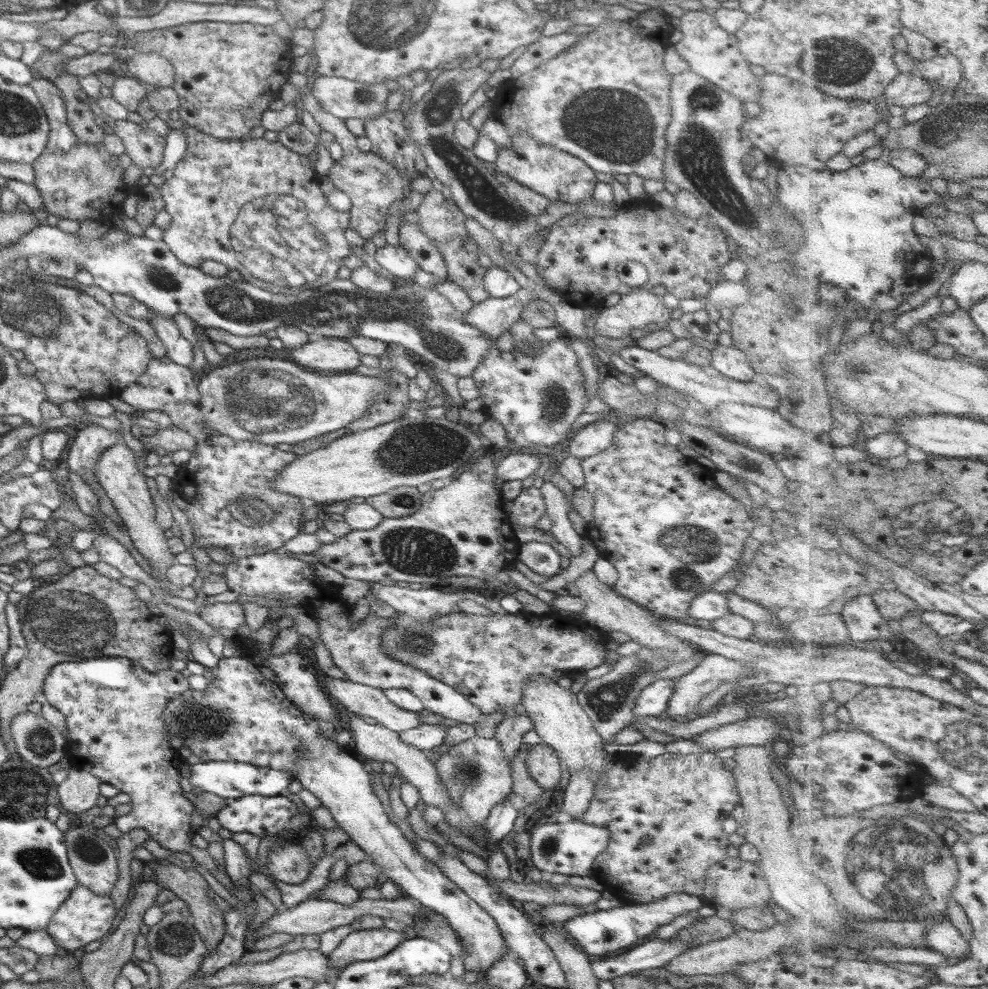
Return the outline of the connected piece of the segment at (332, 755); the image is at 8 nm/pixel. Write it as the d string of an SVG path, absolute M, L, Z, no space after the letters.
M221 657L218 659L218 663L216 664L216 668L214 670L214 678L212 678L207 684L206 687L201 691L195 691L193 689L184 690L180 695L176 697L170 698L163 707L163 716L161 716L161 720L163 720L163 727L167 729L167 737L170 738L183 738L182 751L190 760L195 761L232 761L239 763L246 763L247 765L252 765L253 767L257 766L259 768L269 768L271 770L281 771L285 773L289 773L289 775L293 776L293 779L297 780L301 785L301 789L309 791L320 803L321 807L325 807L331 814L333 820L336 822L337 826L344 830L350 840L355 843L366 855L366 860L372 865L377 866L380 870L387 876L388 879L391 879L402 891L403 895L413 901L416 901L420 906L424 906L424 908L428 908L437 914L440 914L445 922L449 925L449 928L452 928L452 931L456 934L458 938L458 943L462 946L464 952L466 952L462 956L462 969L463 971L477 971L477 970L487 970L494 962L496 962L496 958L500 958L502 954L506 954L508 952L507 945L505 944L504 938L501 936L499 927L496 925L496 922L489 916L482 908L479 908L473 900L471 900L462 890L459 890L453 884L447 876L441 874L439 869L435 867L435 864L425 860L423 856L417 854L415 849L413 849L413 845L405 839L405 837L401 834L401 831L397 827L395 827L394 822L388 818L387 813L383 810L379 800L375 796L373 790L371 789L370 777L367 772L363 770L363 761L360 758L357 758L350 749L341 749L335 741L331 739L325 738L323 736L323 732L321 728L319 728L315 719L312 719L307 714L301 714L301 711L289 702L284 694L279 690L279 687L273 682L269 681L269 679L265 679L261 673L257 670L257 667L250 662L247 662L244 658L238 657Z

